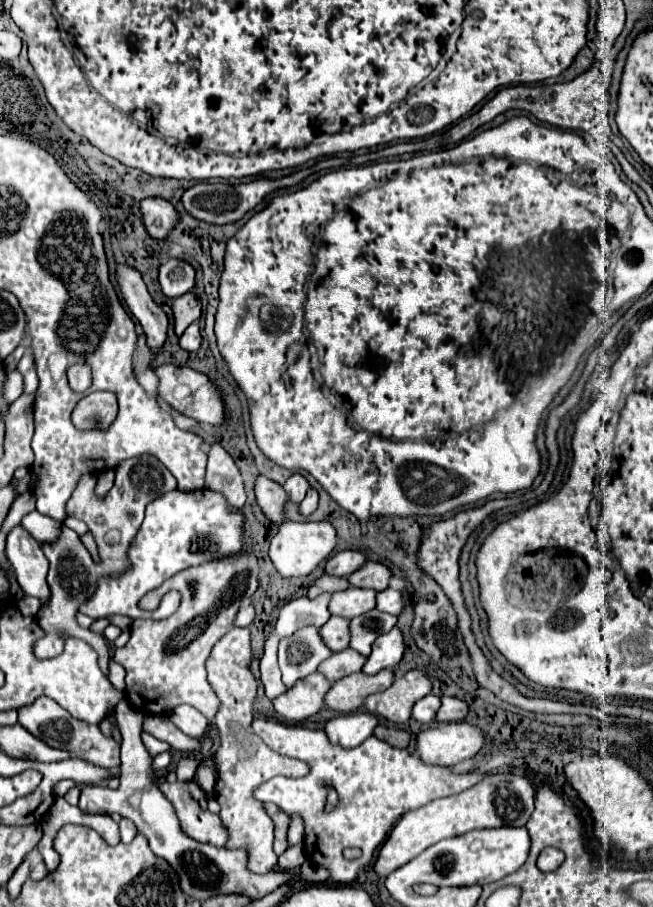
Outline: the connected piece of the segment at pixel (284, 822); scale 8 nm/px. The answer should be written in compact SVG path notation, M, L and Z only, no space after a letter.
M264 803L264 809L274 821L274 853L280 855L280 853L284 853L288 849L288 845L286 845L286 831L288 831L290 817L284 815L280 811L280 807L276 807L274 803Z

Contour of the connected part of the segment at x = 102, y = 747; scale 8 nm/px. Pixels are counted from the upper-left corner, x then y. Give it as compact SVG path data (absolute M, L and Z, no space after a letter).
M38 697L34 703L20 707L18 709L18 721L22 727L26 727L34 737L44 741L46 745L56 747L56 749L64 749L64 751L72 753L74 757L80 757L80 759L84 759L96 767L116 769L120 765L120 761L118 761L118 757L120 757L118 747L120 745L112 737L104 735L98 725L90 725L86 721L74 719L66 709L62 709L50 697Z

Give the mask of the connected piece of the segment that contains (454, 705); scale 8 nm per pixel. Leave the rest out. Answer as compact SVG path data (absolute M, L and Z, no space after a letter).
M442 697L442 705L436 713L436 721L450 723L450 721L462 721L468 713L468 705L456 697Z

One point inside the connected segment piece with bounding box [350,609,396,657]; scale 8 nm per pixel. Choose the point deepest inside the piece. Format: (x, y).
(365, 629)

